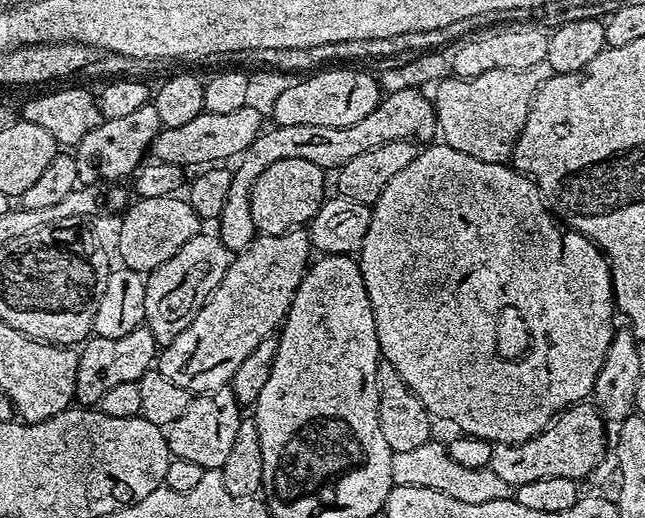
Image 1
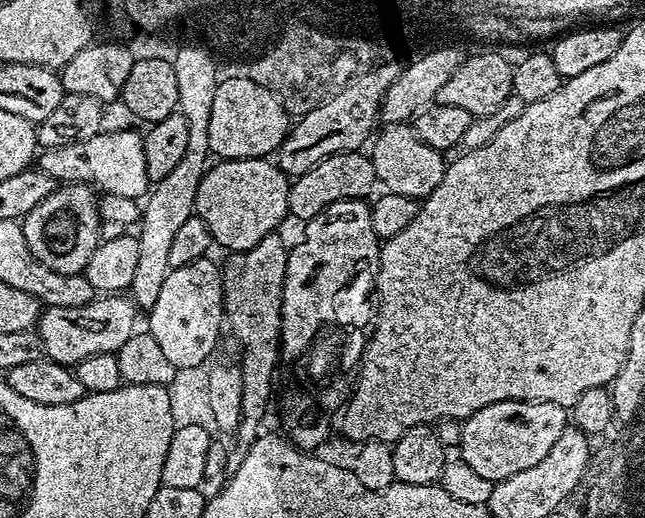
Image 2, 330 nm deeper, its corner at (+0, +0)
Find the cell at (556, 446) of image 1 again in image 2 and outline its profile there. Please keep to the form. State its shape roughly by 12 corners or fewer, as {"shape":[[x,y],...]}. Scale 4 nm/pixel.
{"shape":[[494,402],[463,421],[458,456],[493,482],[538,466],[561,404]]}

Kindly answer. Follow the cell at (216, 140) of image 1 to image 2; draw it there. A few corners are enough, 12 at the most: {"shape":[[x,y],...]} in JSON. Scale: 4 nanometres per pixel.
{"shape":[[101,130],[60,148],[60,182],[139,201],[144,136]]}

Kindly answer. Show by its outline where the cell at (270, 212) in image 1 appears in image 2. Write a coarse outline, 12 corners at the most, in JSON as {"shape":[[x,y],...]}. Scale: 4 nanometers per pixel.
{"shape":[[271,159],[220,160],[195,215],[229,253],[289,215],[289,177]]}

